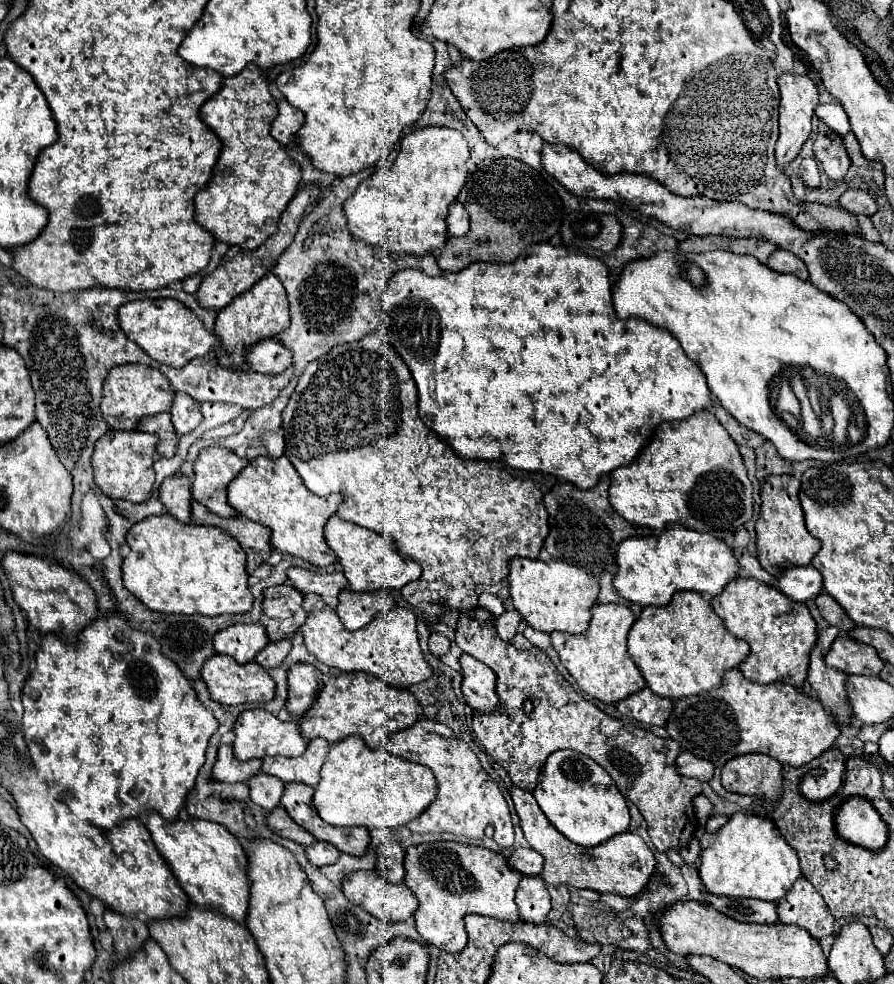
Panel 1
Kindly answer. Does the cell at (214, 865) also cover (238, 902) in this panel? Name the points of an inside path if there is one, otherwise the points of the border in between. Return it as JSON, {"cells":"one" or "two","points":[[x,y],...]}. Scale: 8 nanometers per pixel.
{"cells":"one","points":[[232,896]]}

